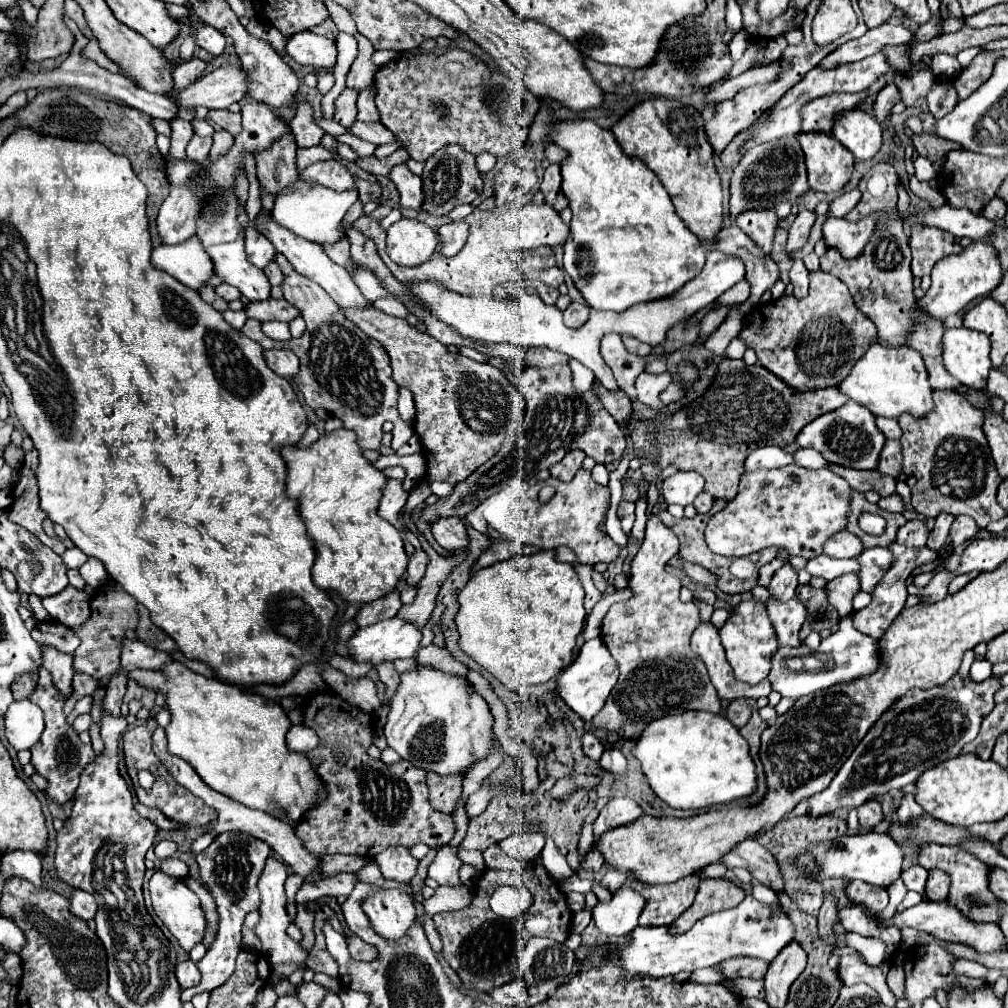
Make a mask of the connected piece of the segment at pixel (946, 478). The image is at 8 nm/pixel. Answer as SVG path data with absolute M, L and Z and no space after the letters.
M933 391L933 409L923 417L913 417L903 413L899 417L899 427L903 429L901 447L903 447L903 471L907 475L907 485L911 487L911 505L915 511L927 517L937 517L941 511L953 515L969 515L977 521L981 529L985 529L991 521L997 521L1005 515L1005 511L997 505L997 487L999 475L995 471L995 463L989 451L989 443L983 435L985 413L971 405L965 397L967 393L959 391Z

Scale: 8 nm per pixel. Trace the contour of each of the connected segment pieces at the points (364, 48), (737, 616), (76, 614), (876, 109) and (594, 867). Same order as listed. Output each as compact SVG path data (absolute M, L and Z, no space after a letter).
M357 33L355 39L359 43L359 55L357 55L355 63L351 65L351 71L347 73L347 85L355 87L357 91L361 91L361 89L365 89L373 81L373 75L375 75L375 71L379 67L371 59L373 53L375 53L373 45L361 33Z
M757 599L741 601L739 607L729 615L727 623L721 627L721 641L727 653L727 661L733 667L735 679L747 685L761 683L771 671L771 657L777 651L775 633L771 631L771 621L767 619L765 607Z
M71 585L59 595L43 599L43 607L49 611L49 615L55 621L67 627L81 627L91 617L89 595Z
M893 83L885 85L885 87L877 93L877 99L875 99L875 103L873 103L873 117L875 117L879 123L883 123L885 117L889 115L889 111L891 111L891 107L893 107L897 101L901 101L899 89L897 89Z
M592 848L589 853L583 857L583 860L581 860L580 867L585 871L591 871L591 873L599 873L603 864L604 859L601 853L599 853L597 849Z

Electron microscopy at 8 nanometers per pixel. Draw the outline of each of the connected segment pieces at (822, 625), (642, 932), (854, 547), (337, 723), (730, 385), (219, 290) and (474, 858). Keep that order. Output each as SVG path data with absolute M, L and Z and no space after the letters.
M799 585L795 589L795 597L805 603L807 607L807 621L801 627L801 637L805 637L813 625L817 623L817 631L831 629L833 625L839 623L839 615L835 607L831 607L823 595L823 589L811 589L809 585Z
M747 895L737 907L711 913L699 919L685 933L671 933L669 925L661 927L635 927L631 939L617 949L617 965L625 981L645 979L645 977L669 977L679 971L695 971L701 967L717 965L729 957L749 955L763 961L775 959L779 951L795 939L793 925L783 911L773 911L767 905L755 901Z
M839 531L839 533L831 535L831 539L827 539L823 545L823 553L827 557L833 557L833 559L855 557L855 555L859 555L859 551L863 551L863 545L849 531Z
M323 691L301 707L301 715L303 725L309 725L321 737L319 747L307 753L307 757L329 793L327 799L317 801L307 811L295 828L307 851L315 855L351 853L371 859L393 845L411 847L425 843L441 847L453 837L455 823L451 815L439 813L429 805L423 769L407 761L385 765L367 755L367 749L373 745L373 713L351 705L341 695Z
M721 359L717 373L713 377L713 383L707 387L703 395L699 395L695 401L687 403L685 407L677 409L675 413L665 415L663 423L657 425L657 429L649 431L647 435L655 439L657 445L657 459L655 465L665 469L669 465L675 465L679 471L697 471L705 477L705 491L713 495L715 499L731 501L737 495L739 477L743 475L743 461L745 457L765 445L775 447L787 447L795 441L795 435L811 423L815 417L833 411L835 407L841 407L847 403L835 387L823 387L823 389L811 389L811 391L791 391L791 387L781 381L777 375L761 367L761 363L745 365L743 359Z
M227 283L217 285L217 287L215 287L215 293L217 293L219 297L223 297L225 301L233 301L233 299L239 299L239 297L241 297L241 295L239 295L239 289L235 289L235 287L227 285Z
M461 849L457 857L459 857L461 861L471 861L471 865L485 867L485 865L483 865L483 857L481 857L481 851L465 851L465 849Z

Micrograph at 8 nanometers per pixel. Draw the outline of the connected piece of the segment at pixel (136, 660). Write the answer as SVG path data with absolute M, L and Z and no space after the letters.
M123 639L121 641L121 667L127 671L133 669L151 669L161 667L163 663L171 661L171 655L159 649L153 649L137 639Z

